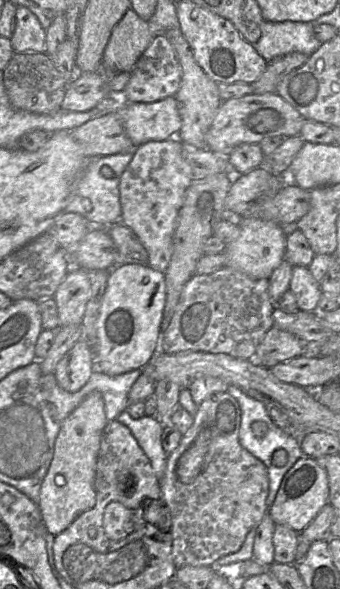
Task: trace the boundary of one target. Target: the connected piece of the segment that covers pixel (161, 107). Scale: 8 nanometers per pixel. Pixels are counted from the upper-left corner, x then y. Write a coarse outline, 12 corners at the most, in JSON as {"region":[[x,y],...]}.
{"region":[[174,96],[126,103],[120,113],[135,147],[176,137]]}

